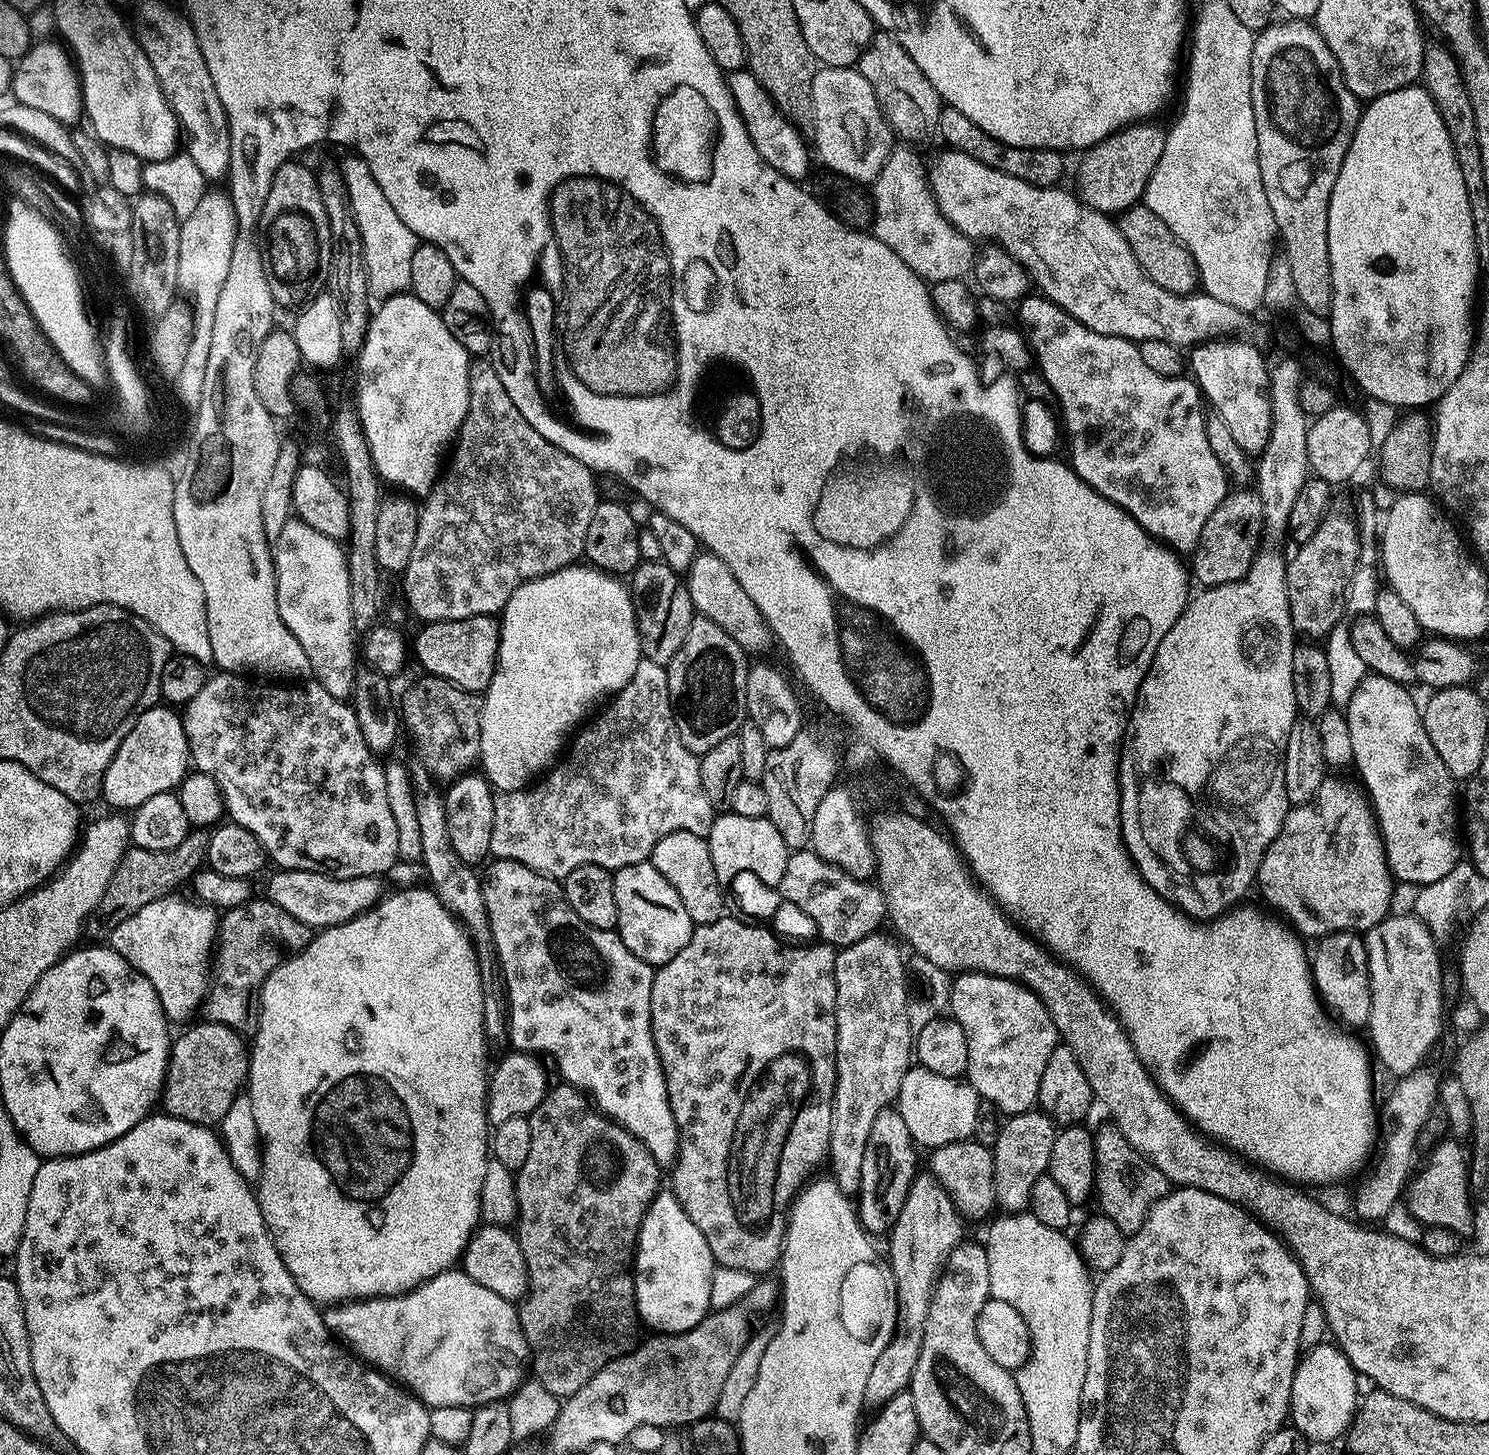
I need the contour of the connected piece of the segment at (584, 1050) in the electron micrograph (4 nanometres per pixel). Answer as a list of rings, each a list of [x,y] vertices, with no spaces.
[[[493,859],[491,863],[487,865],[488,873],[483,873],[482,883],[484,886],[484,897],[486,898],[486,910],[488,911],[488,921],[490,922],[490,928],[492,930],[492,946],[494,949],[495,959],[500,959],[500,972],[502,977],[502,987],[506,993],[506,1011],[508,1014],[508,1039],[507,1043],[511,1045],[515,1051],[518,1052],[530,1052],[533,1054],[539,1054],[541,1057],[549,1058],[552,1056],[552,1060],[556,1063],[556,1068],[560,1071],[559,1079],[565,1084],[571,1084],[574,1088],[579,1088],[581,1092],[587,1094],[590,1097],[591,1103],[595,1105],[599,1111],[603,1112],[605,1116],[610,1120],[616,1121],[621,1124],[625,1130],[630,1134],[634,1134],[634,1138],[638,1138],[642,1142],[642,1146],[646,1146],[646,1150],[650,1150],[650,1154],[655,1158],[656,1163],[660,1165],[661,1169],[668,1170],[676,1163],[676,1155],[680,1149],[680,1131],[678,1126],[674,1122],[674,1114],[670,1108],[670,1098],[668,1097],[668,1091],[666,1090],[666,1078],[664,1077],[664,1071],[662,1070],[662,1062],[658,1058],[658,1050],[654,1046],[654,1038],[652,1037],[652,1019],[650,1018],[650,990],[652,989],[652,977],[654,975],[653,965],[642,962],[628,947],[620,941],[619,935],[615,931],[607,928],[595,928],[590,926],[586,922],[582,922],[582,918],[578,918],[578,914],[574,914],[574,910],[570,906],[570,902],[566,902],[564,897],[564,890],[559,879],[551,876],[545,876],[542,872],[535,872],[530,870],[530,866],[522,866],[522,862],[514,862],[513,860],[497,860]]]

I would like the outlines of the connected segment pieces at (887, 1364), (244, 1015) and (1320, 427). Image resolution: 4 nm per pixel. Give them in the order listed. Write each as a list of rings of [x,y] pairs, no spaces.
[[[928,1170],[923,1172],[913,1176],[906,1202],[902,1206],[902,1214],[898,1214],[898,1222],[890,1233],[892,1241],[888,1244],[886,1259],[892,1266],[900,1315],[896,1321],[896,1334],[890,1338],[886,1350],[878,1354],[874,1370],[870,1370],[864,1395],[869,1405],[883,1406],[890,1398],[911,1385],[914,1366],[918,1366],[918,1354],[922,1354],[924,1327],[936,1283],[944,1273],[944,1263],[948,1261],[948,1255],[966,1240],[965,1217],[960,1215],[950,1194],[935,1175]]]
[[[251,898],[245,904],[227,909],[219,917],[214,955],[210,961],[210,983],[208,994],[204,997],[202,1012],[209,1021],[224,1023],[237,1032],[244,1034],[250,1026],[255,1025],[258,1016],[254,1009],[258,1004],[258,990],[264,985],[264,979],[276,969],[283,960],[300,951],[308,945],[310,930],[298,918],[282,910],[266,898]]]
[[[1337,406],[1326,410],[1326,414],[1315,417],[1309,423],[1308,433],[1306,434],[1306,454],[1308,455],[1308,467],[1311,475],[1318,480],[1325,480],[1327,484],[1339,486],[1347,482],[1351,476],[1356,476],[1360,472],[1360,467],[1368,460],[1368,455],[1373,455],[1374,447],[1370,440],[1370,431],[1364,416],[1360,410],[1355,407],[1343,408]]]

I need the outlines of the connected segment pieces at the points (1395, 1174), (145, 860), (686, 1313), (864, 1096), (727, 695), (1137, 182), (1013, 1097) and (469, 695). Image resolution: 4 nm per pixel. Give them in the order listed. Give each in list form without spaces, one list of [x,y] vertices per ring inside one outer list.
[[[1419,1068],[1409,1075],[1399,1077],[1385,1104],[1381,1105],[1378,1114],[1378,1154],[1380,1152],[1381,1156],[1376,1164],[1374,1162],[1371,1165],[1372,1170],[1359,1186],[1354,1198],[1354,1210],[1357,1213],[1354,1214],[1361,1221],[1370,1224],[1383,1221],[1393,1206],[1399,1203],[1409,1183],[1414,1154],[1418,1152],[1418,1134],[1438,1102],[1438,1076],[1434,1071],[1426,1069]]]
[[[192,830],[189,831],[186,838],[182,838],[182,842],[178,842],[178,846],[174,846],[174,850],[142,850],[135,846],[129,847],[110,878],[110,886],[106,886],[106,894],[102,894],[98,909],[100,921],[96,924],[97,930],[107,933],[114,926],[118,926],[118,922],[126,922],[126,918],[130,918],[130,914],[138,914],[138,910],[142,910],[142,906],[150,906],[150,902],[154,902],[158,898],[173,895],[183,883],[185,885],[191,881],[192,875],[205,867],[208,859],[208,837],[207,831]]]
[[[670,1190],[657,1192],[644,1211],[634,1249],[634,1294],[639,1323],[643,1327],[645,1324],[646,1327],[652,1328],[648,1330],[656,1334],[685,1332],[698,1326],[698,1322],[702,1322],[702,1318],[708,1315],[713,1307],[710,1298],[713,1267],[710,1246],[706,1246],[706,1238],[702,1238],[702,1230],[698,1230],[694,1222],[690,1222],[690,1214],[682,1210],[676,1195]]]
[[[877,930],[866,938],[859,939],[851,946],[841,949],[835,960],[835,984],[836,984],[836,1089],[832,1099],[832,1125],[830,1126],[830,1142],[828,1143],[830,1165],[832,1164],[831,1179],[838,1182],[838,1186],[843,1192],[849,1194],[859,1193],[860,1183],[862,1182],[862,1166],[868,1160],[868,1143],[870,1142],[870,1130],[874,1127],[874,1118],[882,1114],[882,1110],[889,1107],[899,1097],[902,1078],[906,1078],[909,1068],[914,1064],[914,1031],[911,1028],[910,1018],[908,1017],[908,988],[906,986],[906,974],[908,970],[906,962],[902,960],[902,954],[898,948],[899,943],[893,940],[883,931]]]
[[[697,615],[681,649],[666,667],[678,734],[691,752],[709,752],[718,746],[718,742],[739,733],[748,719],[746,682],[750,660],[744,648],[738,646],[738,642],[734,642],[718,622]]]
[[[1147,120],[1129,124],[1081,155],[1084,157],[1076,172],[1074,188],[1085,204],[1104,215],[1116,216],[1143,199],[1150,175],[1165,149],[1167,136],[1163,127],[1152,123],[1156,122]]]
[[[962,972],[951,981],[950,1016],[961,1024],[969,1047],[969,1064],[966,1079],[981,1101],[993,1104],[1008,1116],[1027,1112],[1040,1099],[1042,1070],[1050,1062],[1050,1054],[1056,1049],[1058,1033],[1046,1006],[1026,985],[985,972]]]
[[[427,674],[421,675],[421,680],[416,680],[404,692],[404,701],[398,704],[398,712],[402,717],[403,725],[406,727],[406,732],[412,735],[412,740],[416,743],[416,752],[419,763],[424,765],[429,776],[435,778],[440,782],[451,782],[458,776],[465,775],[469,771],[471,764],[475,765],[480,758],[480,705],[482,703],[481,697],[474,692],[467,692],[464,688],[459,688],[456,684],[450,683],[448,680],[442,679],[440,676],[430,676]]]

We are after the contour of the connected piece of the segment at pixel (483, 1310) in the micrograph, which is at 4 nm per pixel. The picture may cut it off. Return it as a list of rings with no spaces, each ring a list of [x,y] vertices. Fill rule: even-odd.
[[[460,1268],[440,1272],[402,1293],[342,1302],[327,1310],[323,1313],[324,1324],[331,1333],[341,1341],[346,1340],[357,1357],[402,1383],[430,1408],[444,1405],[474,1408],[509,1397],[523,1381],[521,1367],[523,1364],[525,1367],[531,1355],[517,1307],[475,1282]]]

